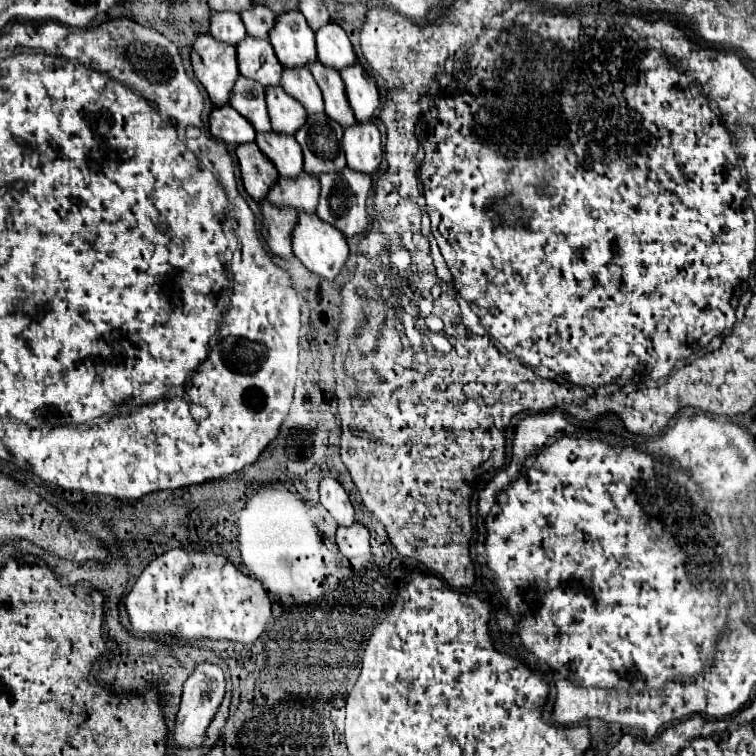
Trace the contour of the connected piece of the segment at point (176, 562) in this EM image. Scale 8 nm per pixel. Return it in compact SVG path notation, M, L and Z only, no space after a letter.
M169 550L163 556L155 558L139 576L133 590L125 598L125 610L129 614L131 628L135 632L147 634L175 634L179 632L185 638L199 640L227 640L239 644L253 644L271 616L271 602L263 586L241 574L227 558L217 554L201 554L201 552L185 552L185 550Z

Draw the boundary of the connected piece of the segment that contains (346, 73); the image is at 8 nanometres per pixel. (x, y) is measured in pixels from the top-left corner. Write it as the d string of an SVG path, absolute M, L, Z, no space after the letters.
M361 64L351 66L351 70L343 70L341 78L345 82L347 100L355 112L357 122L371 122L375 110L379 108L379 90L375 78L365 72Z

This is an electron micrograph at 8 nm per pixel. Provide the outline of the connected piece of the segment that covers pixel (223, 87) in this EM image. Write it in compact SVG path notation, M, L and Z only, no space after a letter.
M199 36L193 44L191 64L197 80L205 86L211 102L221 108L231 100L233 86L239 78L237 54L233 46L219 46L211 36Z

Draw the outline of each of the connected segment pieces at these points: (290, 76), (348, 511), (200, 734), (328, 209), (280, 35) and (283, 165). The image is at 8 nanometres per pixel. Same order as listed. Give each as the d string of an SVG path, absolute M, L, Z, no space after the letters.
M283 70L283 86L297 102L303 104L307 114L323 114L323 98L317 82L309 70Z
M323 478L319 494L321 494L321 504L327 508L327 512L335 518L339 526L351 526L355 522L349 496L335 478Z
M199 664L195 672L187 678L183 686L183 698L181 698L181 708L177 712L175 728L173 728L173 740L181 750L199 750L205 740L205 730L215 718L221 700L225 694L225 676L219 666L213 664Z
M347 168L343 170L343 174L323 174L323 178L319 180L321 180L321 198L317 210L319 220L337 228L345 238L365 234L371 224L371 216L367 210L371 188L373 188L371 178L367 174L355 174L355 170Z
M301 12L281 14L271 30L271 46L285 68L299 68L317 62L315 34Z
M271 132L267 138L257 138L257 146L275 164L281 178L297 180L303 174L303 154L295 138L283 138Z

